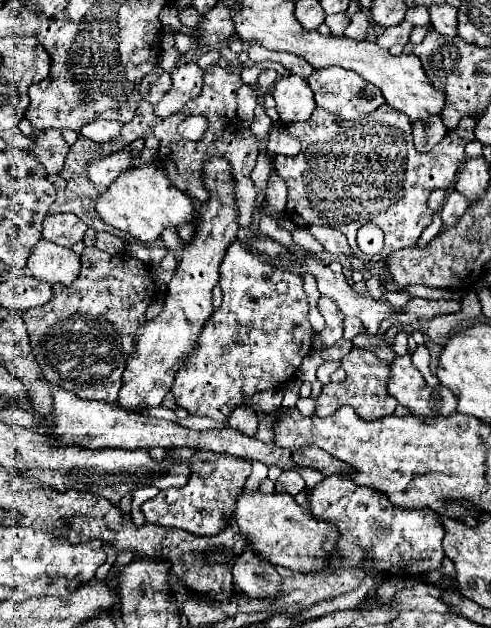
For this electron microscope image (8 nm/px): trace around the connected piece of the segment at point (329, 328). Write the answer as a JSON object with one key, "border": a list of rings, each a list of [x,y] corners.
{"border":[[[321,297],[319,303],[319,313],[325,317],[325,329],[319,333],[321,341],[329,347],[335,345],[343,337],[343,313],[341,309],[327,297]]]}

